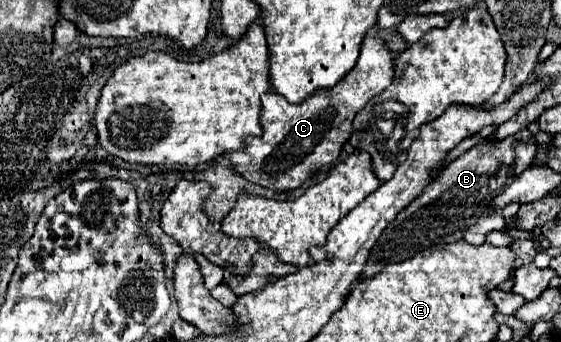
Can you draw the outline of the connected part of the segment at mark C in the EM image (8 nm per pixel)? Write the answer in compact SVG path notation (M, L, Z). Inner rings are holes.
M369 33L363 39L361 55L355 67L331 89L317 91L299 105L287 103L281 95L269 93L269 99L263 103L261 127L265 129L263 137L247 137L243 149L237 153L227 153L231 167L241 173L251 183L287 191L299 187L311 173L319 171L323 165L333 165L345 141L351 135L351 121L365 103L379 95L393 79L393 57L385 43Z

